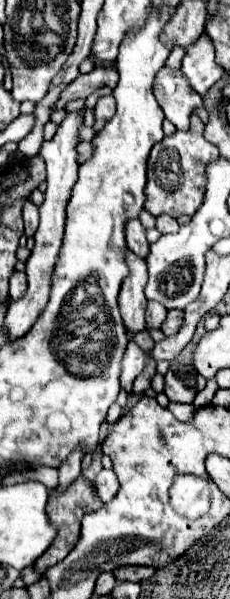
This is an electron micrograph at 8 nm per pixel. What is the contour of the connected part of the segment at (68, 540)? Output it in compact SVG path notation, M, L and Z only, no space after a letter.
M79 477L65 493L61 493L61 495L51 495L51 497L49 497L49 503L47 503L47 517L49 517L49 521L55 525L57 537L53 539L51 547L49 547L49 549L35 561L35 565L33 565L33 569L35 569L39 575L43 575L49 567L57 565L61 559L67 557L67 553L69 553L69 551L73 549L73 545L77 545L77 541L79 541L81 517L83 517L85 513L97 511L101 505L103 505L103 503L101 503L101 499L97 497L95 487L93 487L87 479L83 479L83 477Z

